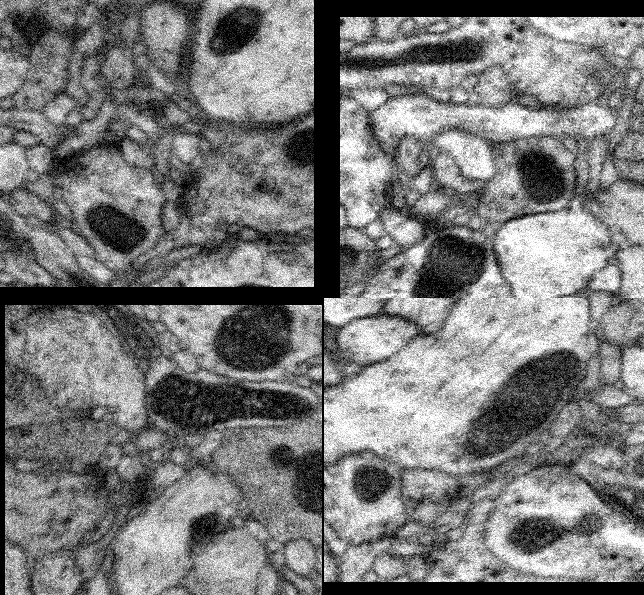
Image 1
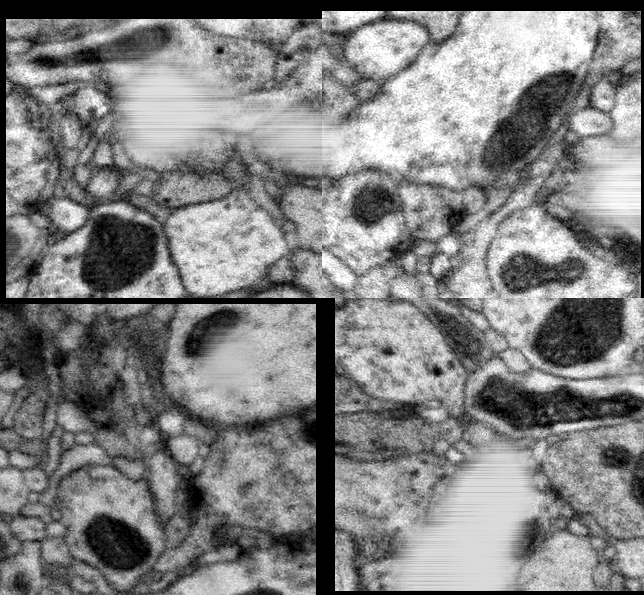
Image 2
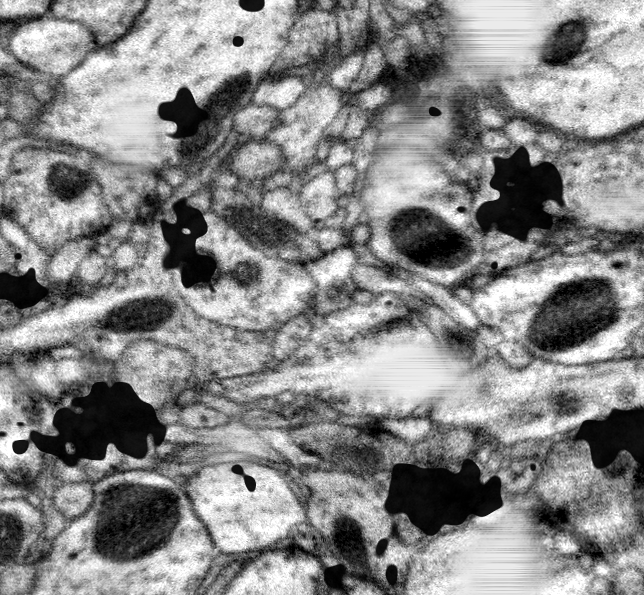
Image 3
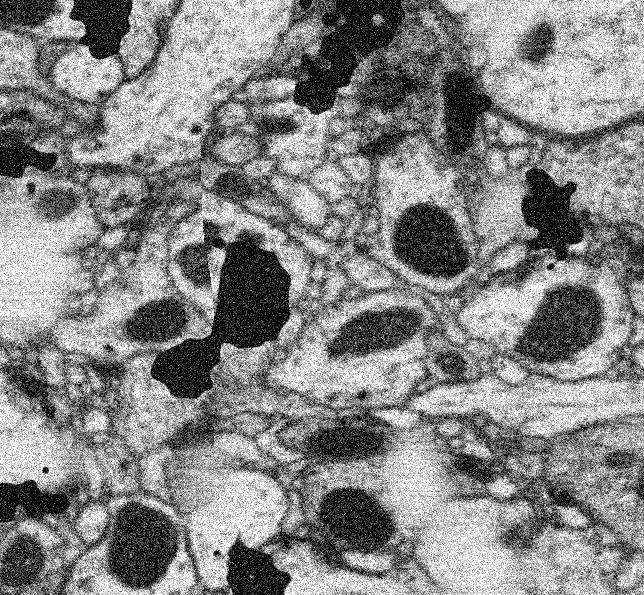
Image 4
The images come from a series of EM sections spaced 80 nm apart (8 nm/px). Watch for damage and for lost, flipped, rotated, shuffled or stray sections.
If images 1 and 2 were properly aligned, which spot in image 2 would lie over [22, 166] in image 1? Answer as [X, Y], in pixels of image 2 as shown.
[24, 489]

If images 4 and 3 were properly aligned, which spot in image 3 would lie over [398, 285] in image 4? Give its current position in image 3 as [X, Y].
[398, 281]

